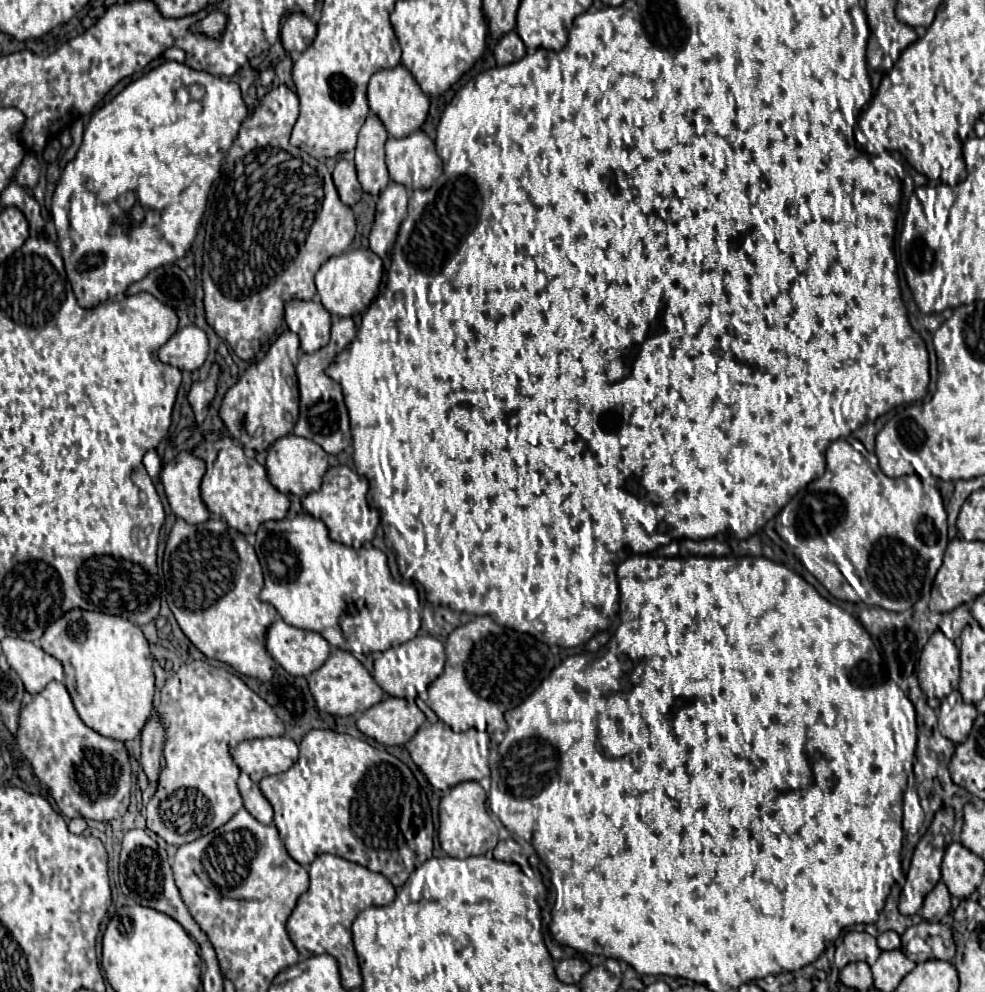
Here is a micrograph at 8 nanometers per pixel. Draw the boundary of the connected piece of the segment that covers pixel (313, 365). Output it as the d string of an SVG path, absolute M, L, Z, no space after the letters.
M334 318L332 338L328 346L320 348L314 354L302 354L300 362L296 364L298 386L300 386L300 418L294 426L294 434L320 444L328 454L340 454L352 442L350 426L348 426L348 410L344 406L342 388L338 382L334 382L326 374L326 368L335 359L336 354L342 352L354 338L356 338L356 326L352 318Z

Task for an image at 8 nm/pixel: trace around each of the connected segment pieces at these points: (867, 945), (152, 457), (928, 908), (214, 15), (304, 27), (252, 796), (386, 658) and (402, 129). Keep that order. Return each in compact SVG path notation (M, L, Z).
M846 932L837 944L834 964L842 969L850 962L864 960L870 966L876 962L880 956L880 948L876 944L876 938L870 936L868 932Z
M152 448L152 450L146 452L146 456L144 456L144 466L146 466L146 470L148 470L148 474L150 474L152 480L156 480L156 478L160 476L162 462L160 462L160 456L158 456L158 450L156 450L156 448Z
M938 882L934 890L924 898L922 920L940 922L948 912L950 912L950 892L942 882Z
M214 10L214 12L210 12L204 20L200 20L198 24L194 24L192 30L196 30L196 32L204 32L204 34L208 34L208 36L218 38L218 36L222 34L224 26L226 26L226 16L224 16L224 12Z
M290 14L280 30L286 52L304 52L316 36L316 24L304 14Z
M240 774L238 778L238 788L240 788L240 794L242 794L242 800L244 800L244 808L262 824L272 824L272 806L270 802L264 798L264 794L260 792L258 784L250 780L248 774Z
M416 636L410 642L404 642L396 648L382 652L382 656L374 660L374 674L372 676L388 696L415 699L418 695L424 700L428 684L432 684L442 674L444 662L446 662L444 644L438 638Z
M396 66L392 70L380 70L370 78L368 106L370 106L370 112L374 112L378 116L378 120L386 126L388 136L404 138L406 134L412 134L414 130L418 130L424 124L430 100L420 90L420 86L412 78L412 74L404 66Z

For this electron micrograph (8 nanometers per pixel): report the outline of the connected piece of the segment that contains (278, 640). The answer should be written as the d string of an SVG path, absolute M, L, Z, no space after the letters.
M276 618L266 632L266 650L292 676L308 676L326 662L330 644L312 630L302 630Z

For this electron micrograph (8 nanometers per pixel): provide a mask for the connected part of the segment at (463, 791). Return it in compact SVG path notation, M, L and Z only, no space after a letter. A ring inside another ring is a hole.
M462 782L454 786L439 804L438 838L442 850L452 858L480 856L494 850L499 841L499 826L486 807L487 793L478 782Z

